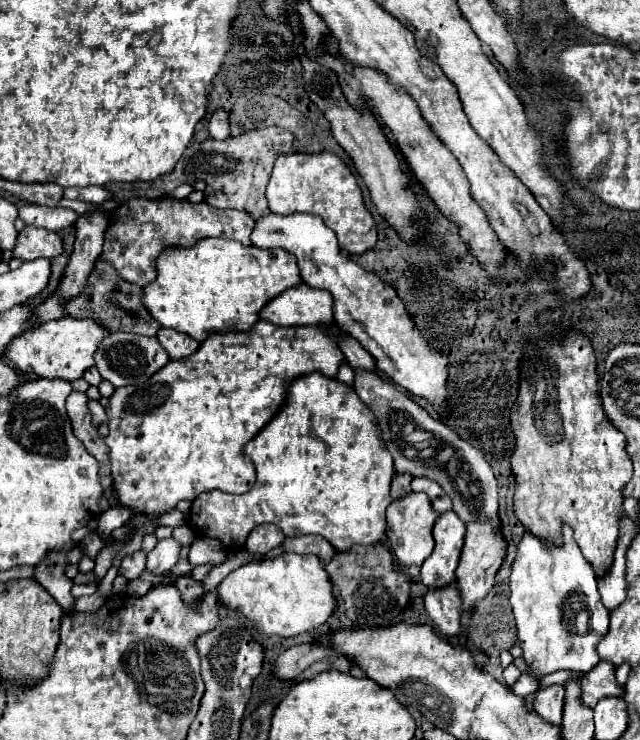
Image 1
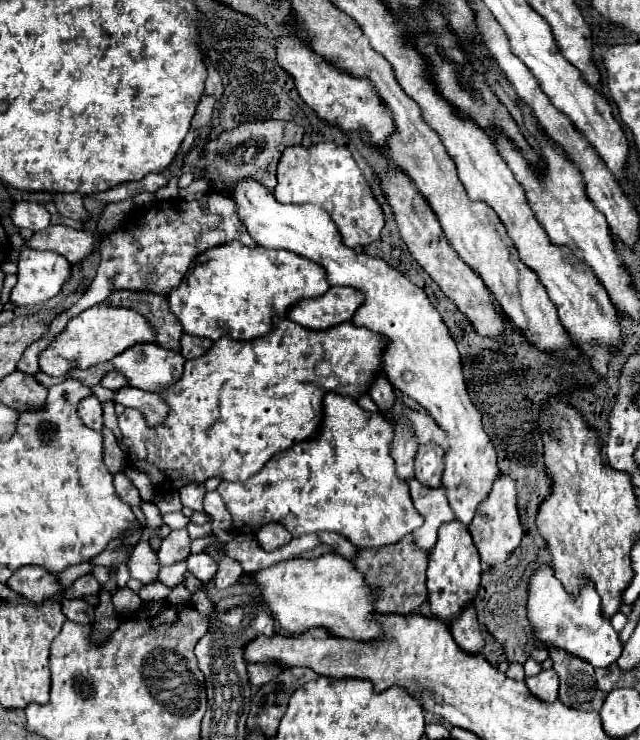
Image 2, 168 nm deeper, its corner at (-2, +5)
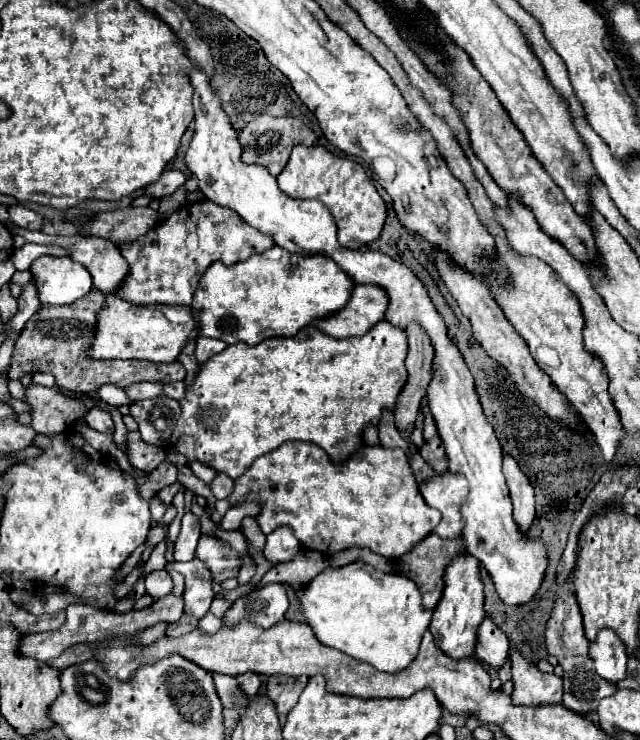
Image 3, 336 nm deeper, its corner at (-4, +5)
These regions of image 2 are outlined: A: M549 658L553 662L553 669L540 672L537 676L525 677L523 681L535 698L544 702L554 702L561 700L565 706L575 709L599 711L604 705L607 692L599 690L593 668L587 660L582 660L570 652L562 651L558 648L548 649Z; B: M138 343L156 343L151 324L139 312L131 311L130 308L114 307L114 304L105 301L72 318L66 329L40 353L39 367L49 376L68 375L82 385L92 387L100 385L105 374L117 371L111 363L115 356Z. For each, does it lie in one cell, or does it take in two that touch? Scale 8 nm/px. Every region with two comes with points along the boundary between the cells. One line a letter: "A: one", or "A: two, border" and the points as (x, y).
A: two, border (553, 669), (558, 676), (558, 698)
B: two, border (110, 361), (96, 363), (83, 369), (73, 369), (68, 375)

